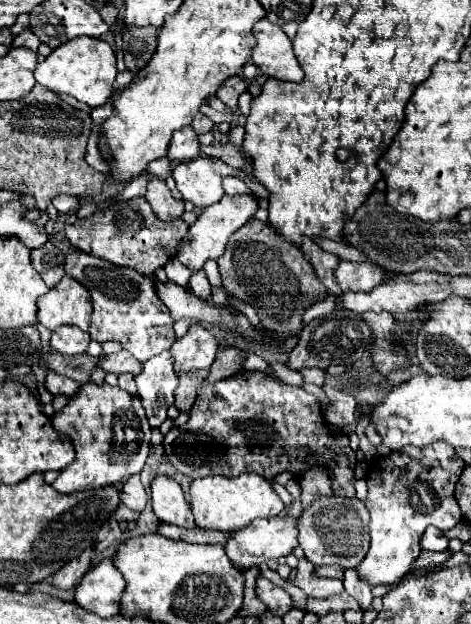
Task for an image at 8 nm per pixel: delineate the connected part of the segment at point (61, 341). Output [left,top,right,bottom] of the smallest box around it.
[51,327,91,353]

